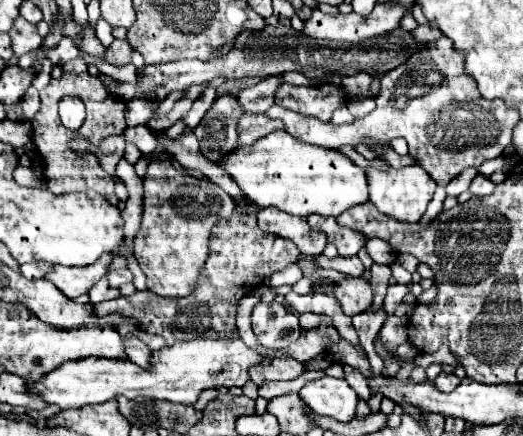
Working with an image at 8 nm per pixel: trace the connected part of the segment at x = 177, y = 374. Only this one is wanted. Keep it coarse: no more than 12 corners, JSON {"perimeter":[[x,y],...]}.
{"perimeter":[[241,338],[77,360],[31,384],[63,410],[115,396],[195,404],[275,360]]}

